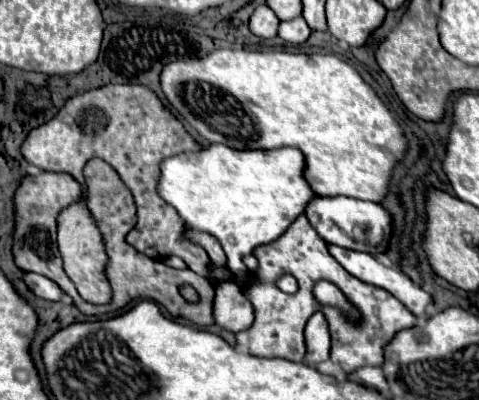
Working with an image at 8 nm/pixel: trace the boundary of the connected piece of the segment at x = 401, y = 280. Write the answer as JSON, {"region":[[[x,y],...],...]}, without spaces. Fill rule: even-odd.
{"region":[[[328,245],[328,251],[350,275],[354,275],[356,279],[370,283],[374,287],[386,289],[388,293],[398,297],[414,315],[424,315],[426,305],[432,303],[430,295],[422,287],[414,285],[398,269],[384,267],[372,255],[344,249],[344,247],[336,247],[336,245]]]}

